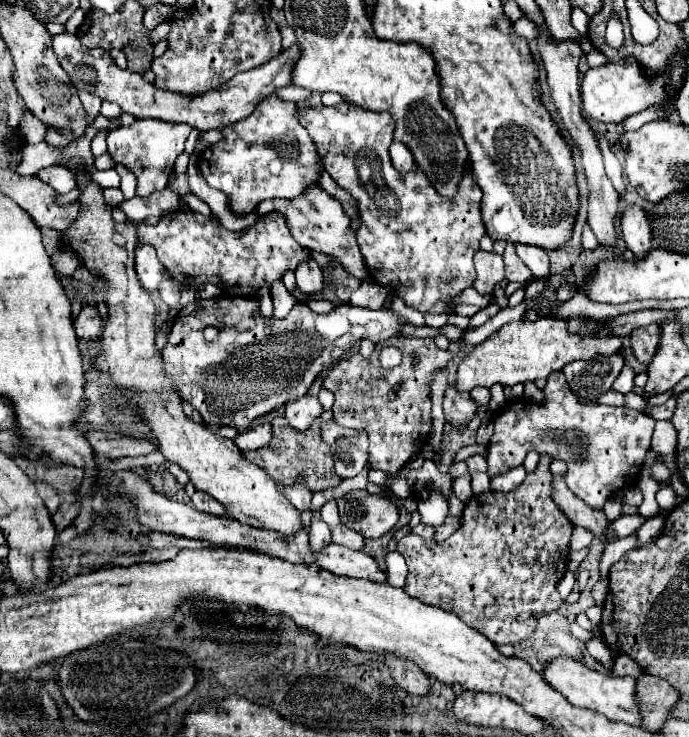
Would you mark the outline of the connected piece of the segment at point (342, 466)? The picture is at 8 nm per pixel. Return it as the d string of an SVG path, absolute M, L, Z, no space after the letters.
M327 421L321 425L321 437L331 449L337 477L355 477L367 465L369 439L365 431L345 429L335 421Z

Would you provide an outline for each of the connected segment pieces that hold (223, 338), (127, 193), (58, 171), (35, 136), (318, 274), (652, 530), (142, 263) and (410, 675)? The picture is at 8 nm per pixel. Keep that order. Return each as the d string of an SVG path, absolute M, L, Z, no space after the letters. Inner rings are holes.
M219 297L209 301L195 301L183 307L169 331L167 345L161 349L165 359L165 373L175 379L175 387L181 399L189 401L195 411L199 411L203 423L209 427L249 427L257 417L267 415L279 407L285 407L293 399L299 399L307 393L313 379L345 355L351 349L351 343L357 339L371 339L373 343L383 343L391 337L401 335L401 319L387 311L371 311L353 305L339 305L325 315L313 313L305 303L297 303L285 319L265 319L253 315L257 309L257 299L249 297ZM205 327L217 327L219 335L213 341L203 339Z
M117 164L116 171L120 176L120 189L125 199L130 199L135 196L136 192L136 177L123 165Z
M51 165L45 167L37 173L37 177L47 183L49 187L53 187L57 193L69 193L69 181L74 181L74 188L76 181L74 178L74 170L65 167L65 165Z
M25 111L25 119L21 123L21 139L25 145L41 143L45 139L45 125L29 111Z
M309 259L309 263L301 263L301 267L297 267L295 275L297 275L297 285L299 285L299 291L303 293L303 297L307 297L307 299L321 297L323 271L319 269L319 265L313 259Z
M651 519L647 521L643 527L637 529L637 539L639 539L639 545L645 547L647 543L653 543L653 539L661 533L661 527L663 527L663 519Z
M139 245L135 251L135 271L141 285L147 291L157 291L159 283L165 277L165 267L157 259L157 253L149 245Z
M391 655L383 657L383 663L389 667L395 683L411 695L427 695L431 689L431 681L427 675L421 675L413 663L401 663L399 659L391 659Z

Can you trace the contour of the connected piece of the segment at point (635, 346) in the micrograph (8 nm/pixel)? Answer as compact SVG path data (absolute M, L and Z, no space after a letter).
M645 325L633 329L631 337L631 349L633 355L643 363L649 365L649 357L653 357L653 351L657 349L657 325Z

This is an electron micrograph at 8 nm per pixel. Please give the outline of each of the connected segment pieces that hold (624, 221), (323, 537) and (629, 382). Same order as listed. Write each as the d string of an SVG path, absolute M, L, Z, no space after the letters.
M629 205L621 215L621 231L627 247L637 259L645 259L653 249L653 235L649 227L649 217L637 205Z
M313 511L313 519L309 527L309 543L313 551L320 550L321 547L331 543L331 531L327 527L327 523Z
M625 365L623 371L621 371L621 375L615 379L613 389L619 391L619 393L629 393L633 389L633 377L635 377L635 371L629 365Z

